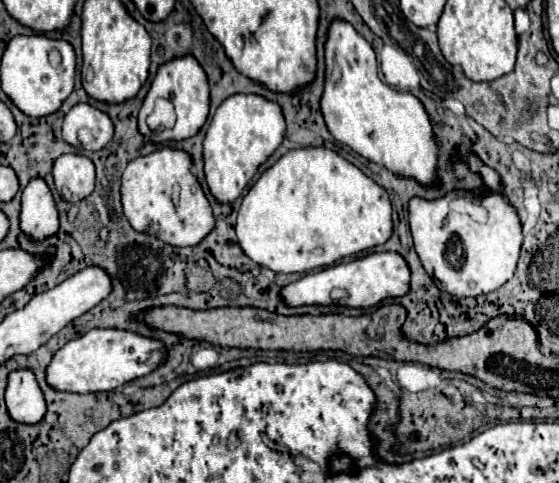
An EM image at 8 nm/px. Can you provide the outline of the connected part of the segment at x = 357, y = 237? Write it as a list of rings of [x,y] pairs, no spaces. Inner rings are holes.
[[[324,147],[292,149],[244,197],[236,235],[242,251],[276,273],[302,273],[382,245],[392,235],[388,193],[358,167]]]

